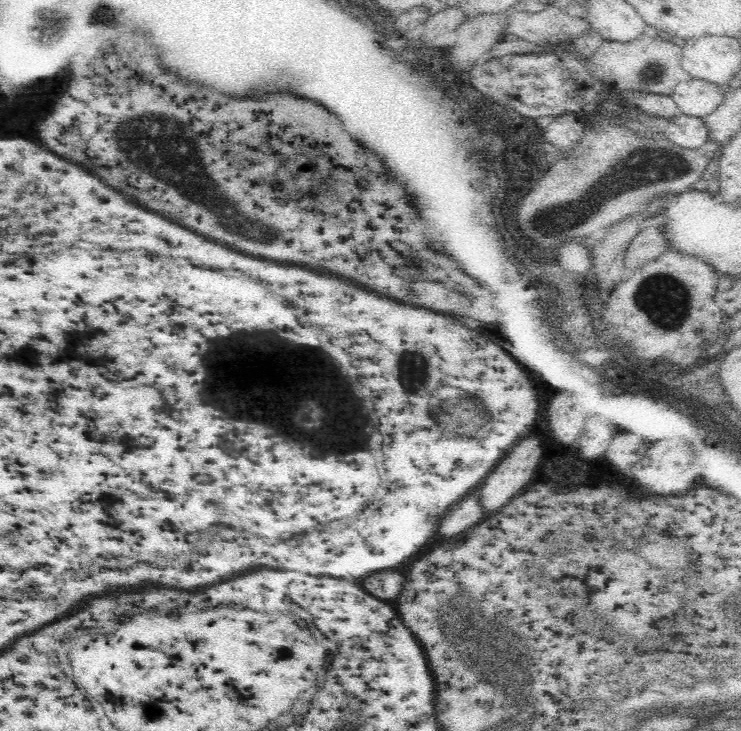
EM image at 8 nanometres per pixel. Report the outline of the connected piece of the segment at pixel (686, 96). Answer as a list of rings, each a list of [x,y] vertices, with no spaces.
[[[690,78],[679,82],[671,97],[682,115],[702,118],[722,104],[724,93],[724,88],[713,82]]]

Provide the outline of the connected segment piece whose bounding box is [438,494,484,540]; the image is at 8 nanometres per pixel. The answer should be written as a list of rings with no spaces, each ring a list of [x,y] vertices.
[[[470,494],[466,498],[462,498],[460,502],[456,502],[450,510],[448,516],[444,514],[444,518],[440,520],[440,528],[438,528],[438,536],[444,540],[456,538],[460,534],[464,534],[470,526],[478,524],[480,520],[484,520],[484,510],[480,508],[478,496]]]

